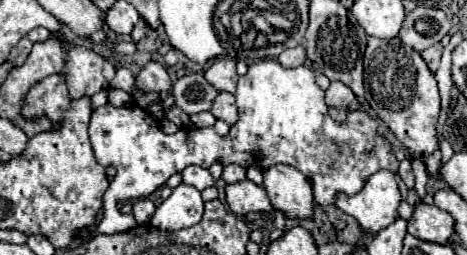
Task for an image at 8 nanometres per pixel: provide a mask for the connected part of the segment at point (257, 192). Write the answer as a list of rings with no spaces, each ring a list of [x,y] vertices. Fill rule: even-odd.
[[[247,179],[241,183],[227,185],[225,193],[227,193],[227,207],[235,215],[245,215],[251,211],[255,211],[255,213],[271,211],[271,203],[269,203],[265,189]]]

